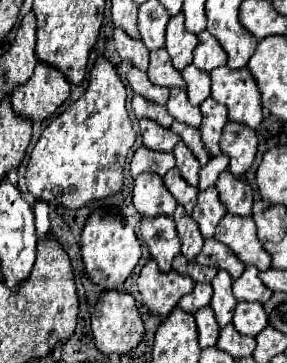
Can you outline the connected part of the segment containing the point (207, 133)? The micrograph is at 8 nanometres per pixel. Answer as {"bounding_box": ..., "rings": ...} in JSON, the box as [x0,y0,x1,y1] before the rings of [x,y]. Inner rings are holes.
{"bounding_box":[200,97,228,157],"rings":[[[208,97],[200,105],[200,111],[202,111],[202,125],[200,125],[202,143],[206,145],[208,153],[214,157],[220,153],[220,133],[228,121],[226,107],[220,105],[218,101],[214,101],[212,97]]]}

